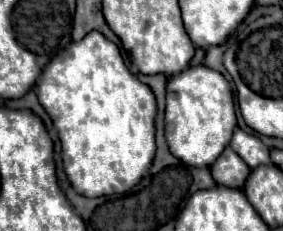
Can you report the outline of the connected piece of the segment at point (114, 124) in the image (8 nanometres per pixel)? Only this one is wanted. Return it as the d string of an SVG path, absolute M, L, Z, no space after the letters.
M98 32L86 34L80 42L72 42L40 74L36 82L36 94L40 104L52 118L54 128L58 130L64 172L78 194L86 198L124 194L142 180L154 158L156 98L152 90L126 68L120 50L114 42L106 40Z

